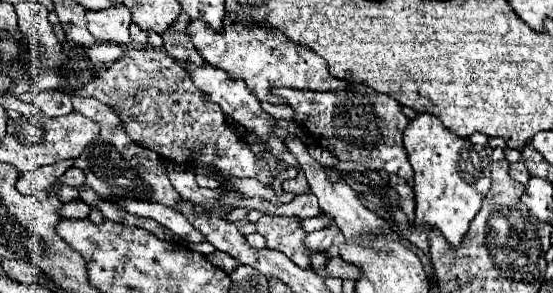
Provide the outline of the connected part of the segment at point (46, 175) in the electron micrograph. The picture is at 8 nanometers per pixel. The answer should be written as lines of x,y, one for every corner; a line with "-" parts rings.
58,161
54,165
48,165
48,167
40,167
38,171
34,173
26,173
18,179
16,183
16,189
24,195
38,195
42,191
46,191
50,185
54,185
54,181
64,175
68,169
72,167
72,161

